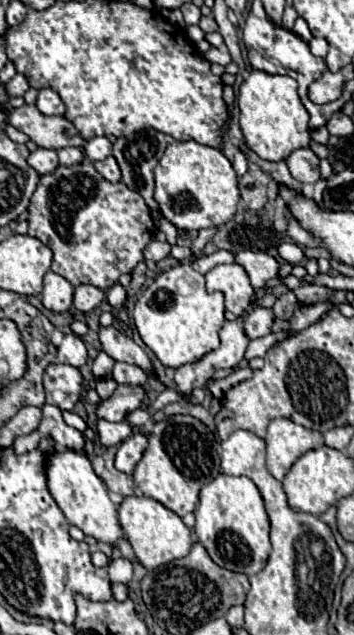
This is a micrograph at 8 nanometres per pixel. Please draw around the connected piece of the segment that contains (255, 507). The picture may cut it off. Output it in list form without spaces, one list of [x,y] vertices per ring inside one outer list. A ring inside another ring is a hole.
[[[228,474],[216,476],[202,488],[200,504],[194,514],[194,532],[218,566],[246,576],[252,576],[264,568],[270,556],[270,522],[264,500],[250,478]]]

